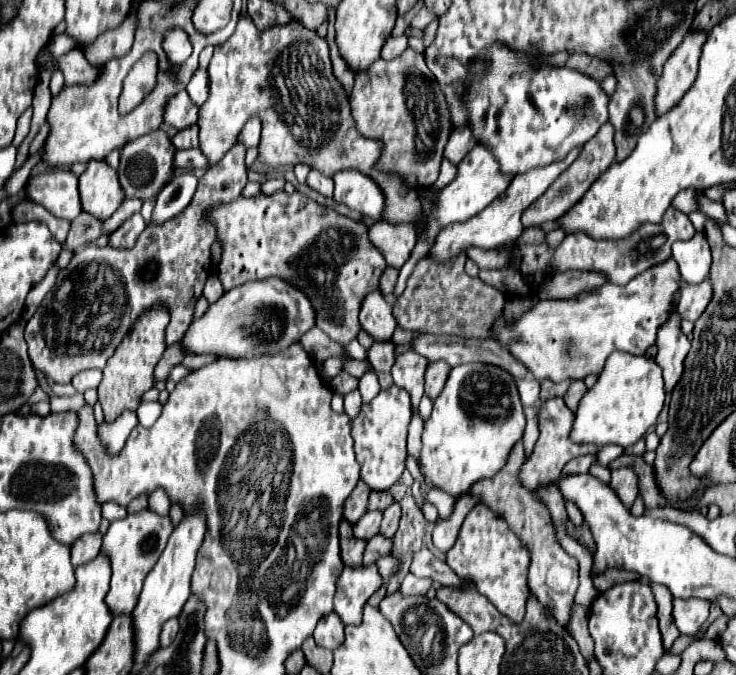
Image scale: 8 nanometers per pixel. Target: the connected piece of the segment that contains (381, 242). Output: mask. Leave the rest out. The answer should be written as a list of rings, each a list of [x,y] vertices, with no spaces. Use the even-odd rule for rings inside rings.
[[[379,221],[369,225],[369,241],[381,249],[387,259],[387,265],[401,269],[409,259],[413,249],[413,239],[417,239],[417,231],[411,225],[393,225],[387,221]]]

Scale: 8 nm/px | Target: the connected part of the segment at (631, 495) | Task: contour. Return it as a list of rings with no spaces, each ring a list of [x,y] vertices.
[[[613,469],[611,471],[611,487],[617,491],[619,499],[627,509],[631,509],[635,497],[637,497],[637,475],[629,469]]]

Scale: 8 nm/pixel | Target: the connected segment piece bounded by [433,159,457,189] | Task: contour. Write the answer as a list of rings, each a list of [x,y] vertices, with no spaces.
[[[443,159],[441,161],[441,171],[439,171],[439,179],[435,181],[435,189],[441,189],[443,185],[447,185],[453,177],[455,177],[455,173],[457,173],[457,167],[449,161],[449,159]]]

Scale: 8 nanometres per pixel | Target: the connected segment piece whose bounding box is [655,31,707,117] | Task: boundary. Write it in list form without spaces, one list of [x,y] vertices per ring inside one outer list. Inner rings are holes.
[[[701,31],[687,33],[683,43],[667,59],[663,73],[657,81],[657,93],[655,93],[657,117],[673,109],[683,99],[683,95],[689,91],[689,87],[693,85],[697,77],[697,61],[699,61],[705,39],[707,35]]]

